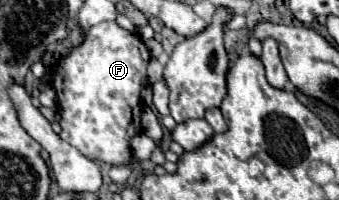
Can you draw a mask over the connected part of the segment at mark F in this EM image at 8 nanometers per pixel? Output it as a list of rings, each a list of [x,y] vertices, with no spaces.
[[[101,22],[83,34],[87,40],[57,64],[52,76],[52,87],[57,92],[57,102],[61,108],[61,138],[65,142],[73,142],[73,146],[91,160],[129,164],[129,142],[137,132],[141,132],[141,88],[147,84],[149,50],[137,34],[123,30],[117,22]]]

